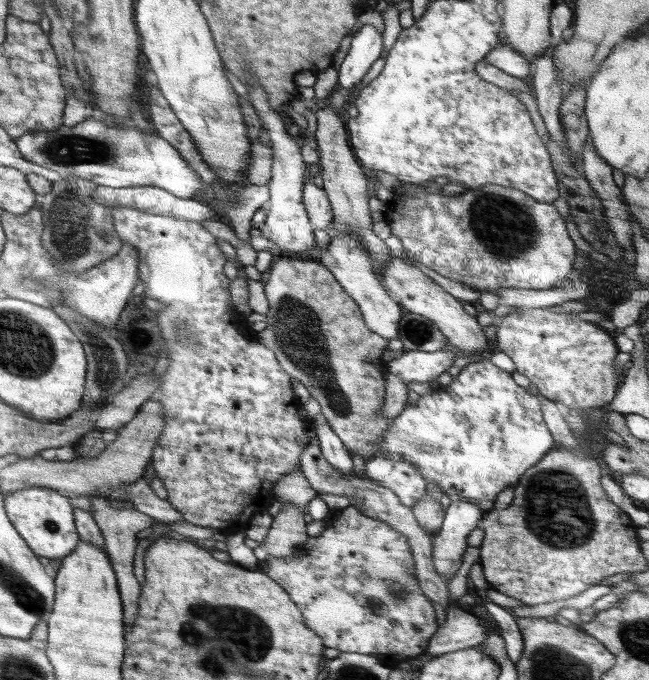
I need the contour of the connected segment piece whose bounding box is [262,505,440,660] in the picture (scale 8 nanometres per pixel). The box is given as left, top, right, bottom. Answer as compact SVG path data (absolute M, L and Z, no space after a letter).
M352 505L338 510L338 518L318 536L308 536L302 556L298 558L267 558L266 573L280 583L292 602L301 610L304 623L320 635L324 646L342 653L404 654L420 657L427 652L431 636L438 630L436 610L422 592L417 579L414 557L408 537L386 522L374 520Z

